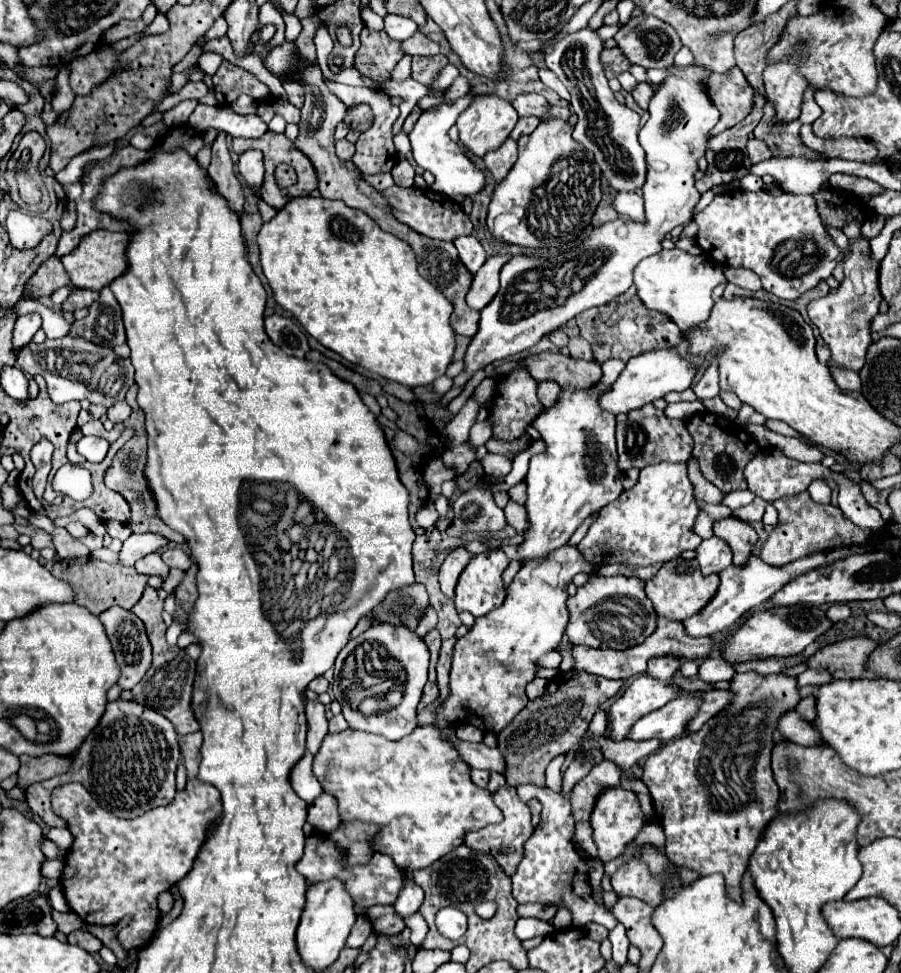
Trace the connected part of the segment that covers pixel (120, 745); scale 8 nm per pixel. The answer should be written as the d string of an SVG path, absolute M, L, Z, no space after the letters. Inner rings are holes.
M109 702L99 724L81 744L75 764L69 772L31 784L25 790L29 808L49 826L65 828L67 822L51 810L51 792L67 782L81 782L101 808L119 818L137 818L175 798L175 770L179 764L179 746L175 726L161 714L135 702Z

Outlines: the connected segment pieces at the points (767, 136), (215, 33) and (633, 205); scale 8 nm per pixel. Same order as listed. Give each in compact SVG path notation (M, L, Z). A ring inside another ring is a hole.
M765 106L765 116L763 116L761 124L755 128L755 138L767 144L773 158L797 156L797 158L807 158L807 160L827 160L825 156L819 156L819 154L811 152L801 142L801 138L799 138L801 122L799 120L795 120L791 124L771 126L771 116L773 116L773 108Z
M221 16L221 18L217 18L217 20L215 20L215 24L205 32L205 40L219 38L219 36L223 36L225 32L227 32L227 22L225 22L225 18Z
M619 192L615 194L615 200L613 200L613 208L619 212L619 214L627 214L629 218L641 222L645 218L643 214L643 198L635 192Z

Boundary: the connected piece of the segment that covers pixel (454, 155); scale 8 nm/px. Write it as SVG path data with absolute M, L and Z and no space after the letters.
M469 90L465 96L457 98L453 104L437 104L437 106L431 106L431 108L423 110L417 124L409 132L411 152L413 152L413 158L415 158L417 166L421 166L423 170L429 170L435 176L435 182L433 182L431 188L439 194L445 194L445 196L453 196L453 194L471 196L471 194L479 192L485 184L483 172L479 168L475 168L475 164L447 136L447 130L455 124L457 116L471 104L473 96L475 96L473 90Z

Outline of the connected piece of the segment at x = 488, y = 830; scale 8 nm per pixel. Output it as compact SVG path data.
M503 786L497 792L493 792L493 802L503 812L503 816L505 816L503 822L489 824L489 826L485 826L481 830L475 830L475 832L467 832L465 834L465 844L473 850L479 850L479 852L491 852L493 858L497 860L497 864L501 864L501 868L505 868L505 872L513 874L521 856L523 856L523 844L533 834L531 812L529 812L527 804L517 798L515 788L509 788L509 786Z

